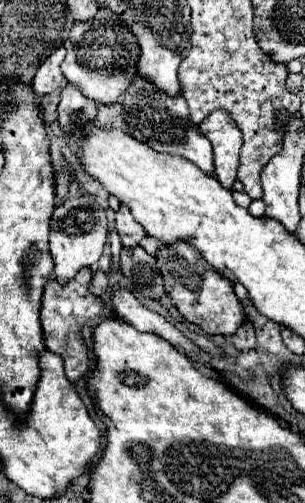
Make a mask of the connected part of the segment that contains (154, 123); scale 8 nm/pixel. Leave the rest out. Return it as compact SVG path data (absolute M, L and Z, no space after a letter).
M139 79L129 85L125 97L123 97L123 107L125 107L125 131L133 133L135 139L149 143L155 151L159 153L169 153L183 157L191 163L195 163L203 173L213 175L213 149L211 141L199 131L197 125L191 123L189 117L189 107L187 101L179 95L177 99L167 99L163 91L157 91L157 87L151 87L147 79Z

